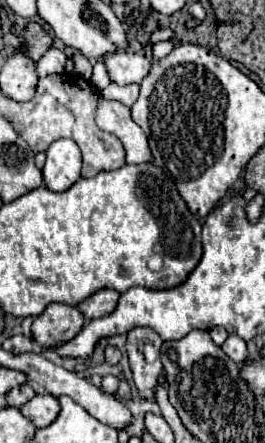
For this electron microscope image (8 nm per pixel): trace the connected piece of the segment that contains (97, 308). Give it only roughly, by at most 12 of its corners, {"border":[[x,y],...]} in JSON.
{"border":[[118,291],[90,295],[78,305],[86,321],[110,315],[116,309]]}

